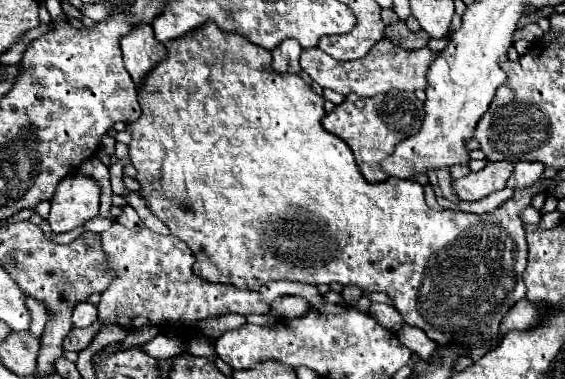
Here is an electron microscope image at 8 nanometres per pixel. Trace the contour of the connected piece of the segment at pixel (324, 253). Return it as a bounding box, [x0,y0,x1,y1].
[129,24,539,362]

